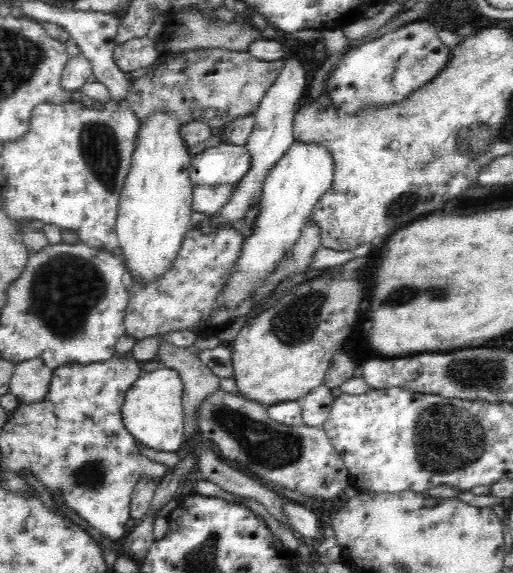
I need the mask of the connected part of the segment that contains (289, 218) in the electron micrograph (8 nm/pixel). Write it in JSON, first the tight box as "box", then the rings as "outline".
{"box":[222,140,335,306],"outline":[[[294,140],[277,163],[265,176],[260,196],[260,214],[256,219],[255,231],[243,243],[243,254],[239,256],[234,278],[224,288],[222,296],[228,306],[241,304],[258,284],[282,260],[285,252],[293,247],[300,236],[301,226],[311,216],[320,197],[332,184],[335,160],[326,145],[319,142]]]}

